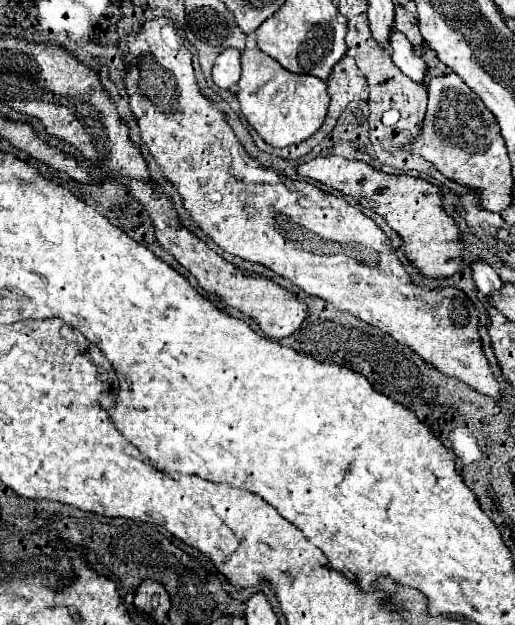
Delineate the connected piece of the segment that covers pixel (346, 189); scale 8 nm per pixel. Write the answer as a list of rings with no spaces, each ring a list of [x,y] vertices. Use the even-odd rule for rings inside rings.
[[[317,157],[297,165],[297,175],[319,181],[343,195],[359,201],[361,207],[381,215],[391,229],[397,231],[405,245],[405,255],[427,279],[455,275],[463,269],[463,243],[459,241],[457,223],[443,211],[439,187],[411,175],[387,175],[363,161],[343,157]]]

